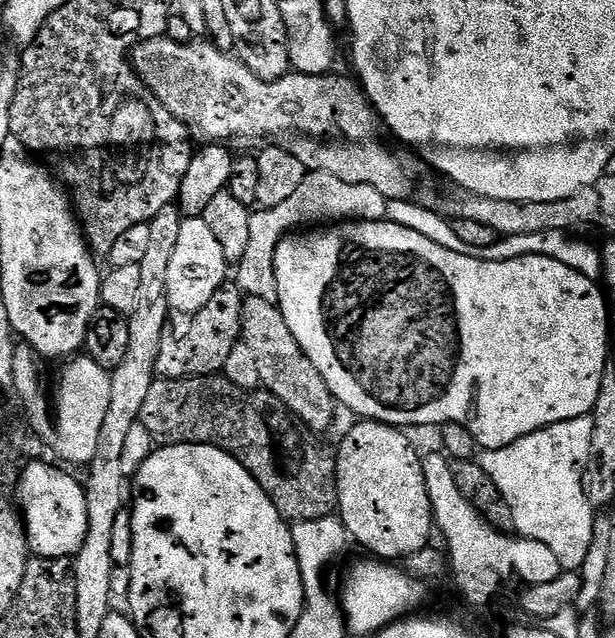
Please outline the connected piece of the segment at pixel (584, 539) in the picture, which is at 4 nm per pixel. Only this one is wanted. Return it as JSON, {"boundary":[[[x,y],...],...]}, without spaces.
{"boundary":[[[592,414],[575,417],[571,421],[556,423],[517,439],[498,451],[482,450],[479,455],[479,462],[487,477],[491,477],[495,485],[499,485],[503,501],[511,505],[511,517],[516,534],[531,541],[539,541],[539,545],[547,545],[547,549],[551,549],[551,553],[559,557],[562,568],[567,571],[580,572],[583,561],[587,561],[587,549],[591,549],[595,509],[583,493],[581,474],[585,462],[589,459],[592,428]]]}

